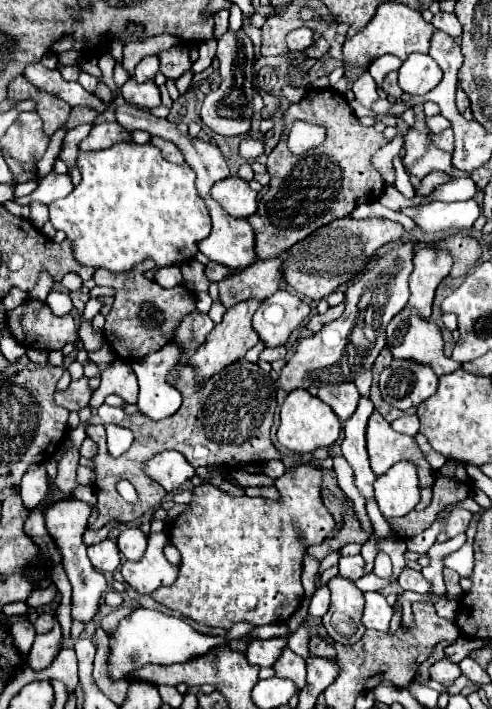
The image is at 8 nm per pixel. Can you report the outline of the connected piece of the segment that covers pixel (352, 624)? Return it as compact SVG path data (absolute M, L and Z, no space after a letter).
M335 576L329 580L331 590L331 606L323 616L323 626L331 640L339 644L355 644L363 634L365 626L361 622L363 616L363 592L343 576Z

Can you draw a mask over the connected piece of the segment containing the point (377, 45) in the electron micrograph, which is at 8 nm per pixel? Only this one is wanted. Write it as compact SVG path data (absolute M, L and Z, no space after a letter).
M395 2L381 4L377 8L375 16L369 20L369 24L365 28L361 28L355 36L345 38L345 44L343 44L343 64L345 64L347 82L349 82L345 98L349 102L353 102L351 86L363 72L367 72L369 64L375 58L379 58L383 54L393 54L393 56L405 60L411 52L427 52L429 50L431 32L433 32L433 24L425 22L421 12L415 12L413 8L407 8L405 4L395 4Z

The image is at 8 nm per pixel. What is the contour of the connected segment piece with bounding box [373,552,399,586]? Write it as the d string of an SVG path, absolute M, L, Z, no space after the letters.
M379 552L375 556L375 566L373 566L373 574L377 574L379 578L391 580L391 586L399 586L397 580L393 580L393 566L391 566L391 558L385 552Z

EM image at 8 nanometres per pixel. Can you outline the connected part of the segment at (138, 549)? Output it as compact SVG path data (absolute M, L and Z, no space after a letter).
M127 526L121 530L119 540L117 540L119 550L123 552L123 556L131 562L137 562L143 558L145 548L147 548L147 536L145 532L141 532L139 526Z

